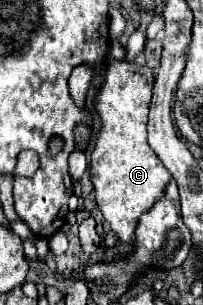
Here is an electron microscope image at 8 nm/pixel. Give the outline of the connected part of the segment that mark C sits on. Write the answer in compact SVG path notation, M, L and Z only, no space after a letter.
M108 60L104 82L92 98L94 110L100 116L100 130L90 150L90 182L94 186L98 208L122 242L134 240L138 218L164 194L164 186L172 178L148 146L146 126L152 84L154 74L150 66L140 66L128 60Z

